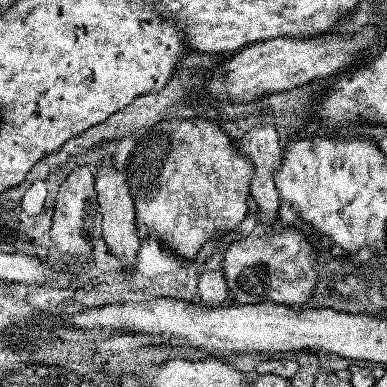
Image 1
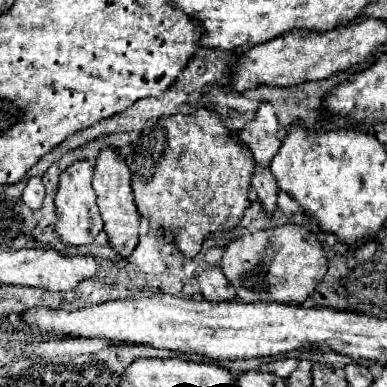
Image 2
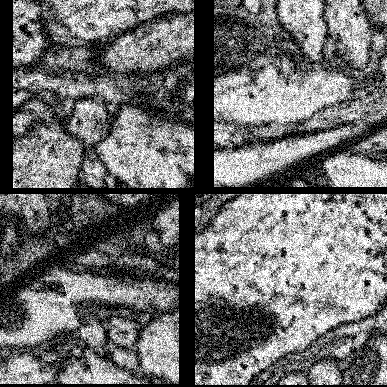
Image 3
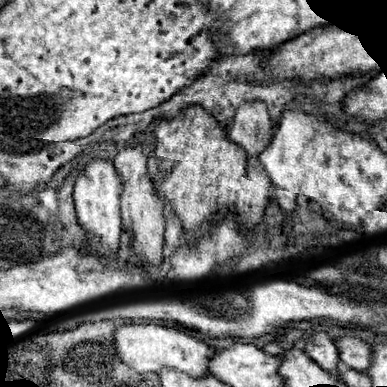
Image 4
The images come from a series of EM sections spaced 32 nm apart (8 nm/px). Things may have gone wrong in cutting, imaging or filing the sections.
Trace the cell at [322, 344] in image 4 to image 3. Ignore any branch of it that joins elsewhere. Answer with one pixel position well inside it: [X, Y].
[90, 331]

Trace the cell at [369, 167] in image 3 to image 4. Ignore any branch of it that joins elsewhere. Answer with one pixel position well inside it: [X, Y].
[148, 348]

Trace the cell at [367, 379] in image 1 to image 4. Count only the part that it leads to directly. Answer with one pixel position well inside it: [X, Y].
[355, 354]

